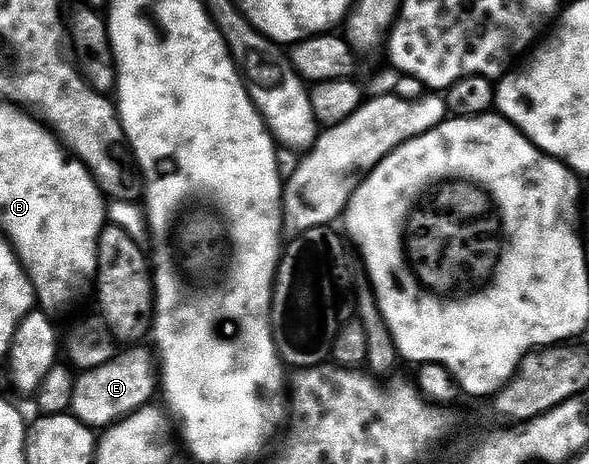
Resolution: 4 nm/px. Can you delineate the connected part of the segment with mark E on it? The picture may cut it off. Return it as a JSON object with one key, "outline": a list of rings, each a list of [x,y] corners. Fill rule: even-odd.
{"outline":[[[142,347],[129,348],[132,350],[128,353],[123,352],[108,363],[77,374],[76,391],[72,395],[72,403],[70,404],[70,413],[76,420],[95,431],[105,431],[110,426],[115,425],[117,421],[122,421],[125,417],[131,417],[133,413],[137,413],[139,409],[147,408],[153,402],[150,400],[153,399],[154,393],[156,397],[156,390],[160,385],[160,377],[156,372],[156,357],[151,350],[149,353],[146,349],[138,348]]]}

